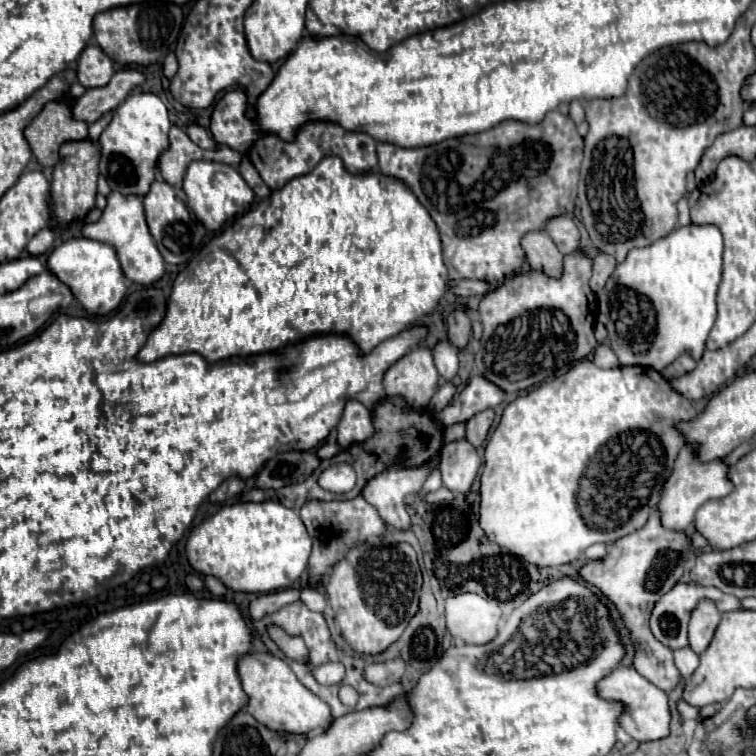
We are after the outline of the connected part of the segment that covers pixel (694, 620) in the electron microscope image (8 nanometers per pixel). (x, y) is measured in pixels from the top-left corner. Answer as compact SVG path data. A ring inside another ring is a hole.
M703 599L697 605L697 609L693 611L691 621L689 621L689 647L697 655L701 655L709 647L709 643L715 635L715 629L719 625L719 617L721 615L719 615L717 607L707 599Z

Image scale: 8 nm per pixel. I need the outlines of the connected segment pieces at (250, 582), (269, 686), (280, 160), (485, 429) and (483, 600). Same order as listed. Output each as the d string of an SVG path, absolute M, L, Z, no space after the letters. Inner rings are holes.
M279 501L263 503L235 503L221 507L213 517L197 525L185 545L187 559L191 567L203 575L213 575L223 581L225 587L245 593L271 593L279 589L289 589L301 573L307 569L307 559L311 553L311 537L297 511L285 507Z
M249 653L239 661L243 691L249 695L247 711L265 727L281 733L309 735L313 729L329 729L333 723L331 707L299 683L289 665L271 653Z
M315 121L301 127L295 141L281 141L279 137L263 137L249 149L249 159L261 173L263 181L271 189L281 189L289 179L295 179L299 175L309 173L325 155L337 155L343 159L347 171L351 173L363 173L377 167L377 151L375 151L375 139L367 133L355 133L345 131L343 127L335 123Z
M485 409L481 413L477 413L475 417L471 417L465 427L467 427L467 441L473 445L473 447L479 447L483 445L483 441L487 439L487 433L489 433L489 427L493 423L493 411L491 409Z
M463 593L445 601L445 619L449 633L461 643L485 645L497 637L501 609L495 599Z

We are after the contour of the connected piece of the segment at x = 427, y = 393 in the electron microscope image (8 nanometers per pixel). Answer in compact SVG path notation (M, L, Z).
M417 347L385 373L383 387L387 397L403 397L407 407L423 411L437 391L439 373L433 363L433 353L427 347Z

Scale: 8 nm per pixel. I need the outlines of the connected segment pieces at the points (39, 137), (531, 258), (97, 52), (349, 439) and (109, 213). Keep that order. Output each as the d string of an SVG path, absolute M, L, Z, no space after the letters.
M65 95L65 99L57 99L57 103L47 103L43 107L37 119L33 119L25 129L25 137L41 165L55 165L61 143L85 139L87 123L73 117L71 95Z
M531 231L523 237L521 241L525 253L527 253L527 263L531 269L541 271L553 279L561 277L563 271L563 253L557 249L553 239L545 235L545 231Z
M87 45L77 59L77 79L83 87L103 87L113 77L113 61L101 51L99 45Z
M349 401L345 405L341 423L337 427L337 437L339 437L339 445L343 449L349 449L355 443L363 443L365 439L375 435L375 427L373 427L373 419L371 419L371 411L361 405L359 401Z
M111 191L107 197L107 207L103 209L99 221L95 223L83 223L81 233L87 239L97 239L103 243L113 243L113 249L117 251L117 259L121 263L121 269L125 271L125 277L131 279L133 283L149 285L157 279L161 279L165 271L163 257L149 233L145 213L143 213L143 199L141 197L125 197L117 191Z

